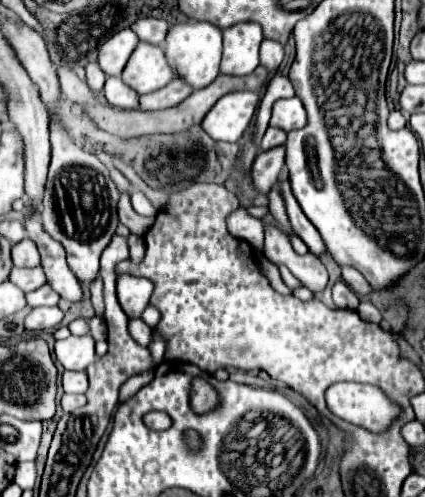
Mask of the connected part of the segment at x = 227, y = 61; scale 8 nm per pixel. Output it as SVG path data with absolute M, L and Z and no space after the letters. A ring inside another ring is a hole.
M253 22L235 24L223 30L221 74L247 76L259 66L259 44L263 42L261 26Z

